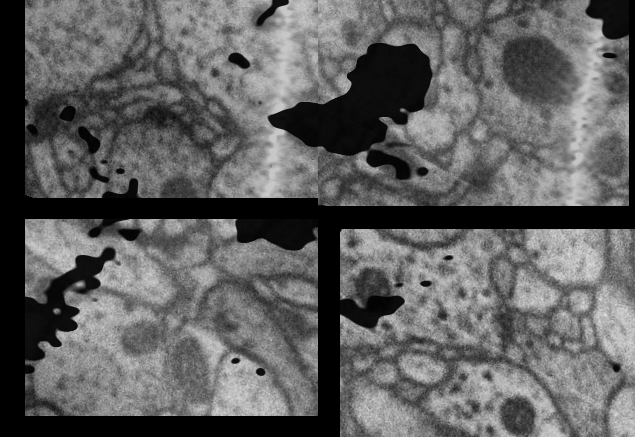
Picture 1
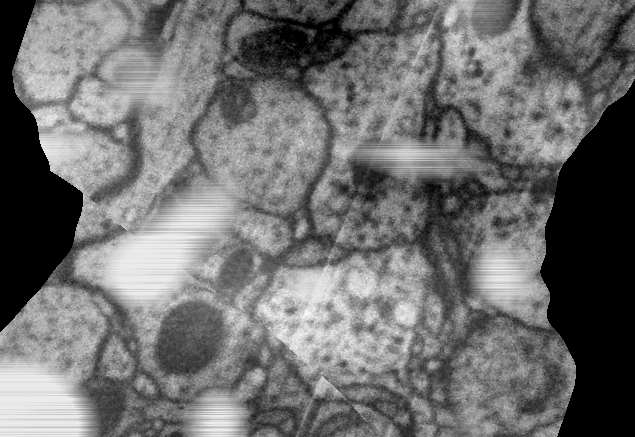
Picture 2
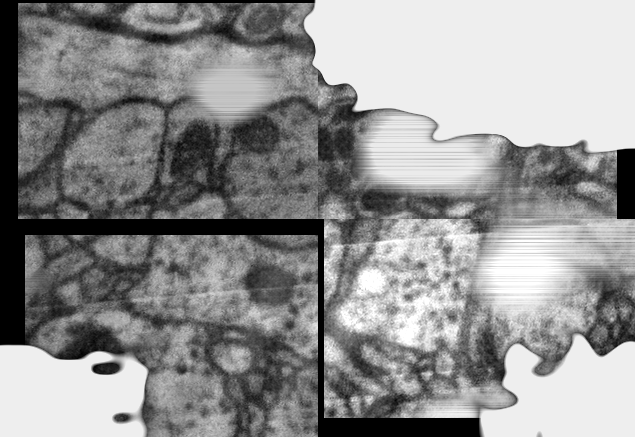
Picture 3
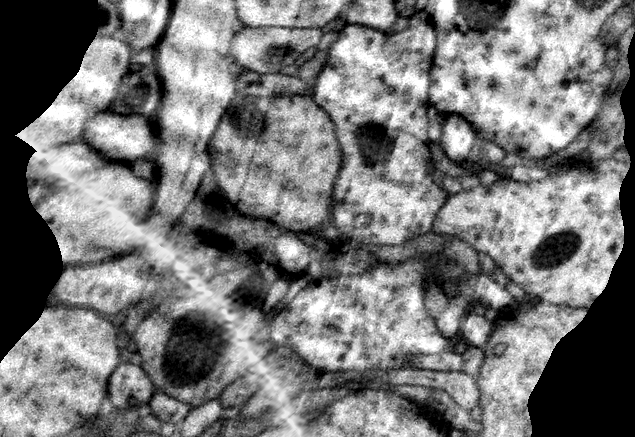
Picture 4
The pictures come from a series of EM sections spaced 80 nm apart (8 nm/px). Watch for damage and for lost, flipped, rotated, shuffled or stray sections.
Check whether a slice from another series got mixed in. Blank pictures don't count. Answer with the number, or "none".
none

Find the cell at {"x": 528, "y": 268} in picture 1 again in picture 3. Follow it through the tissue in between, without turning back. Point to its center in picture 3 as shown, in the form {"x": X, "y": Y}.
{"x": 125, "y": 247}

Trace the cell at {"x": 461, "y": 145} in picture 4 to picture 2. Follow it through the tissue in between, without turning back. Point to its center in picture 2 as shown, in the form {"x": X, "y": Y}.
{"x": 452, "y": 136}

